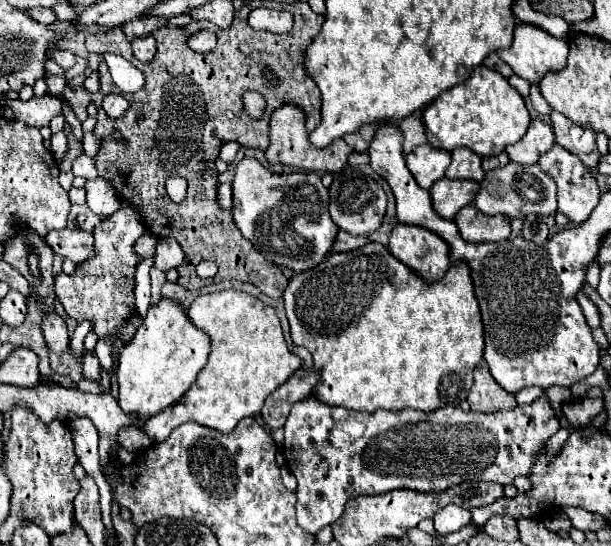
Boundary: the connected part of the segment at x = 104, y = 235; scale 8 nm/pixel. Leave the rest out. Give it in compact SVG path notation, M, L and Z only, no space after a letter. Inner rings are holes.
M118 210L110 218L96 224L96 256L76 266L74 274L61 273L55 277L54 292L58 302L64 306L66 314L74 318L76 322L90 320L92 332L98 336L98 340L112 338L112 370L100 370L98 384L102 388L102 394L110 390L110 378L114 376L114 370L118 366L120 350L124 348L124 340L120 338L120 332L128 320L138 316L136 304L134 304L134 272L140 264L140 256L134 252L134 244L138 242L140 234L144 234L146 228L140 220L136 220L134 210Z

